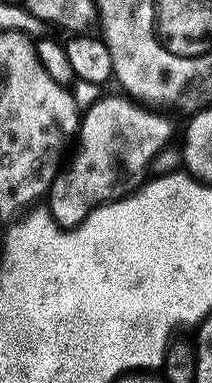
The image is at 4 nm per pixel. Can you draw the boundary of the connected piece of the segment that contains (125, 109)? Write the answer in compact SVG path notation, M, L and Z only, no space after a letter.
M120 96L101 97L86 113L84 110L79 121L81 142L77 145L77 154L69 169L58 172L48 190L48 208L62 227L77 225L98 205L126 196L142 180L141 172L173 133L168 119L157 114L160 112L128 96Z

